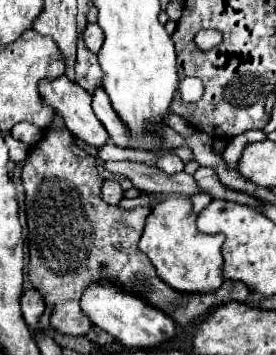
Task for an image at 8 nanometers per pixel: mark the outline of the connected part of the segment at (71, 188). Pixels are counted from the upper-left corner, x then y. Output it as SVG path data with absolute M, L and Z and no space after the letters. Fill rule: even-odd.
M48 130L30 150L22 170L26 222L30 232L28 280L42 294L44 304L52 308L50 324L54 330L66 336L86 336L92 324L80 308L80 298L90 284L106 280L116 288L146 300L180 326L186 326L232 300L248 300L248 288L234 280L224 280L222 286L210 294L184 294L170 288L156 274L150 258L138 250L138 240L150 208L124 210L120 206L108 206L100 196L102 182L104 178L96 170L96 160L74 144L74 136L68 130Z

